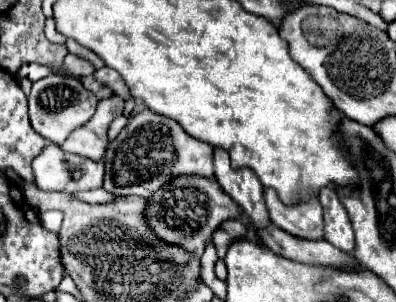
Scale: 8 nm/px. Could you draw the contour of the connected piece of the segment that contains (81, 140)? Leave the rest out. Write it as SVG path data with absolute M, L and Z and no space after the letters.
M116 94L102 100L92 120L76 128L62 144L62 150L90 160L102 160L104 150L108 146L108 126L116 116L120 116L122 108L124 108L124 100Z

